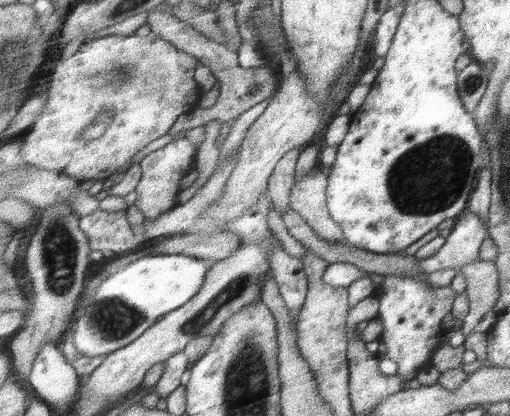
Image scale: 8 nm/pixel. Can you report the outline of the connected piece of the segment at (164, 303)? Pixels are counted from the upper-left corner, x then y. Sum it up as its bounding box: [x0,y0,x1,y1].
[71,254,211,358]

